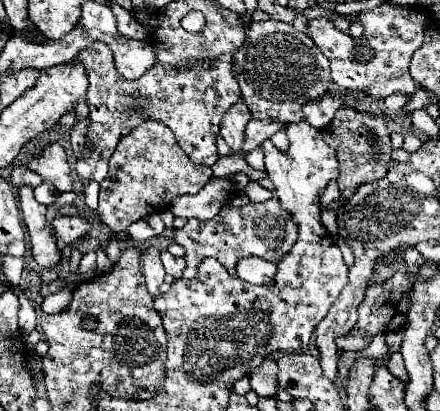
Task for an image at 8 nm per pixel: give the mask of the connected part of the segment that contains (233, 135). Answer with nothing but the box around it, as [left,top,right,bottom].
[220,101,252,155]

